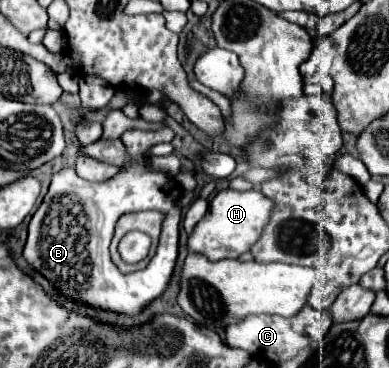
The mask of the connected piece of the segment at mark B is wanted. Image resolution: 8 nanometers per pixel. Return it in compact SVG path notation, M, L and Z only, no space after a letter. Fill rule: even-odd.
M130 165L130 169L120 171L104 183L82 181L72 167L60 169L52 175L50 189L30 219L24 259L32 269L44 275L60 295L72 299L74 303L122 315L142 313L154 299L166 293L174 273L180 223L180 209L176 207L176 201L180 193L182 187L178 181L166 177L164 173L150 173L150 169L142 169L142 165ZM144 209L158 209L166 213L158 253L150 259L146 269L122 275L112 263L108 251L114 225L120 215ZM86 235L88 239L82 247L82 237Z

